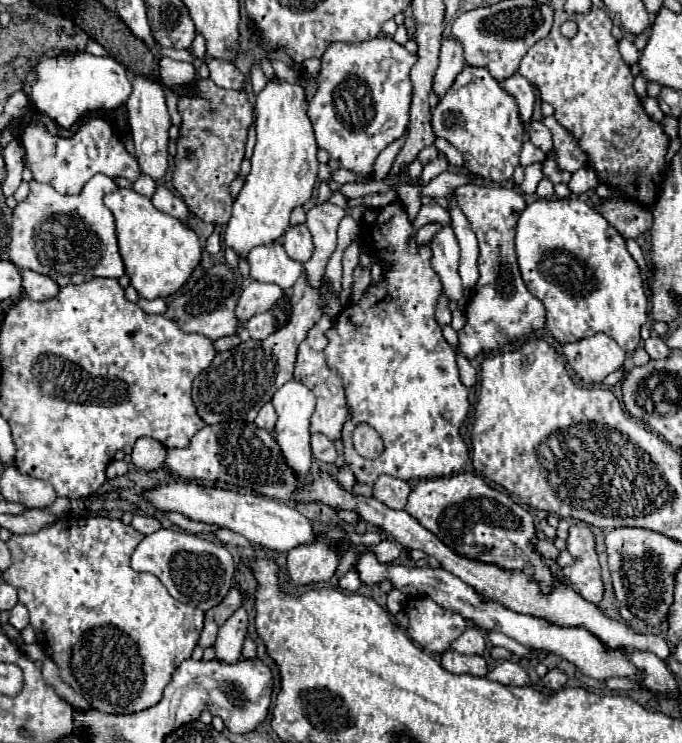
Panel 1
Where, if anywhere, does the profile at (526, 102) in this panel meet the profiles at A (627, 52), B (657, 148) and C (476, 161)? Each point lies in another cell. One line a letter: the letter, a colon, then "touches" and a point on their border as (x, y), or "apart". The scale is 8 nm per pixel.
A: apart
B: touches (529, 82)
C: touches (515, 103)

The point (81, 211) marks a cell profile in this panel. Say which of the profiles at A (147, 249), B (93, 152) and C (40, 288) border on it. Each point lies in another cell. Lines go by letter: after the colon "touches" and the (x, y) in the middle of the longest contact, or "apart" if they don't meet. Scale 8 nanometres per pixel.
A: touches (114, 228)
B: touches (76, 193)
C: touches (43, 275)

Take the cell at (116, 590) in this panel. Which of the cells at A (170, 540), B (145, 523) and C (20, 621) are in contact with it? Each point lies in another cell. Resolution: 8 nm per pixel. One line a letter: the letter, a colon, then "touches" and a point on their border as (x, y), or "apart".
A: touches (160, 581)
B: touches (137, 529)
C: touches (27, 610)

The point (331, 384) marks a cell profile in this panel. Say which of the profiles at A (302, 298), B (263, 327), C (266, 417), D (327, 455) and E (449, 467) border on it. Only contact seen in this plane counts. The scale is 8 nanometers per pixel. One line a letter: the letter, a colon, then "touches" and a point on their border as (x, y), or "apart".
A: touches (300, 343)
B: apart
C: apart
D: touches (323, 434)
E: touches (332, 369)

